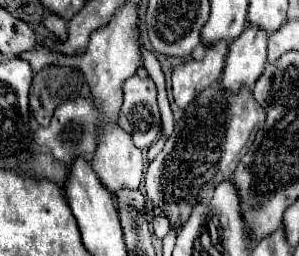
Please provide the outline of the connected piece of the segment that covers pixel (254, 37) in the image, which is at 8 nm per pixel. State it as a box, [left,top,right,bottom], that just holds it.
[222,25,268,91]

